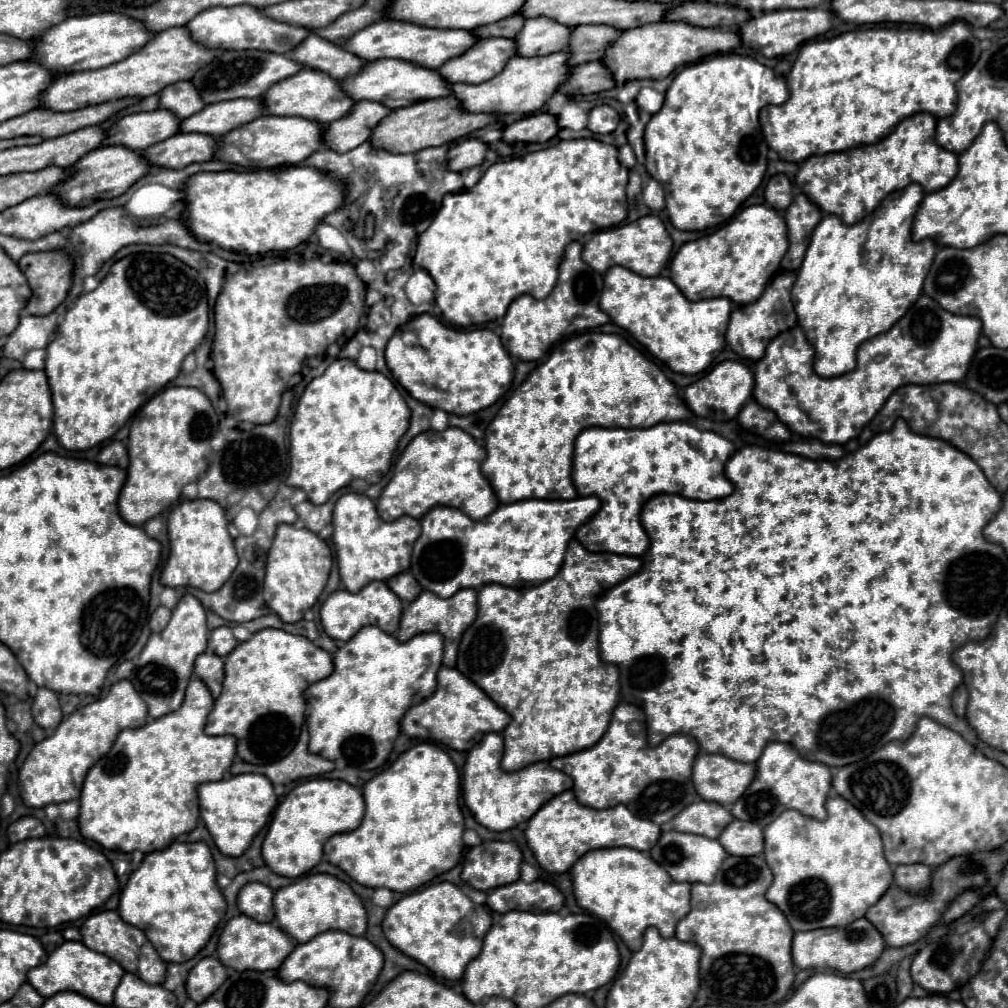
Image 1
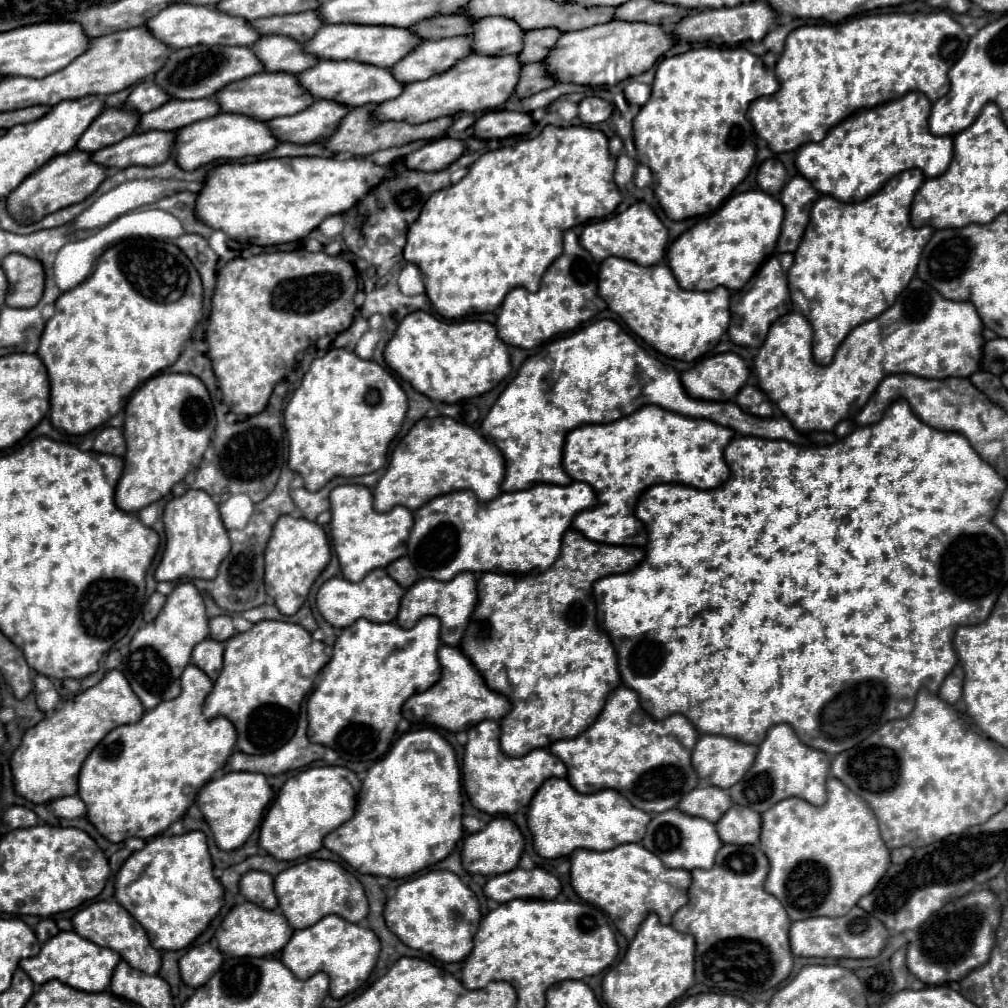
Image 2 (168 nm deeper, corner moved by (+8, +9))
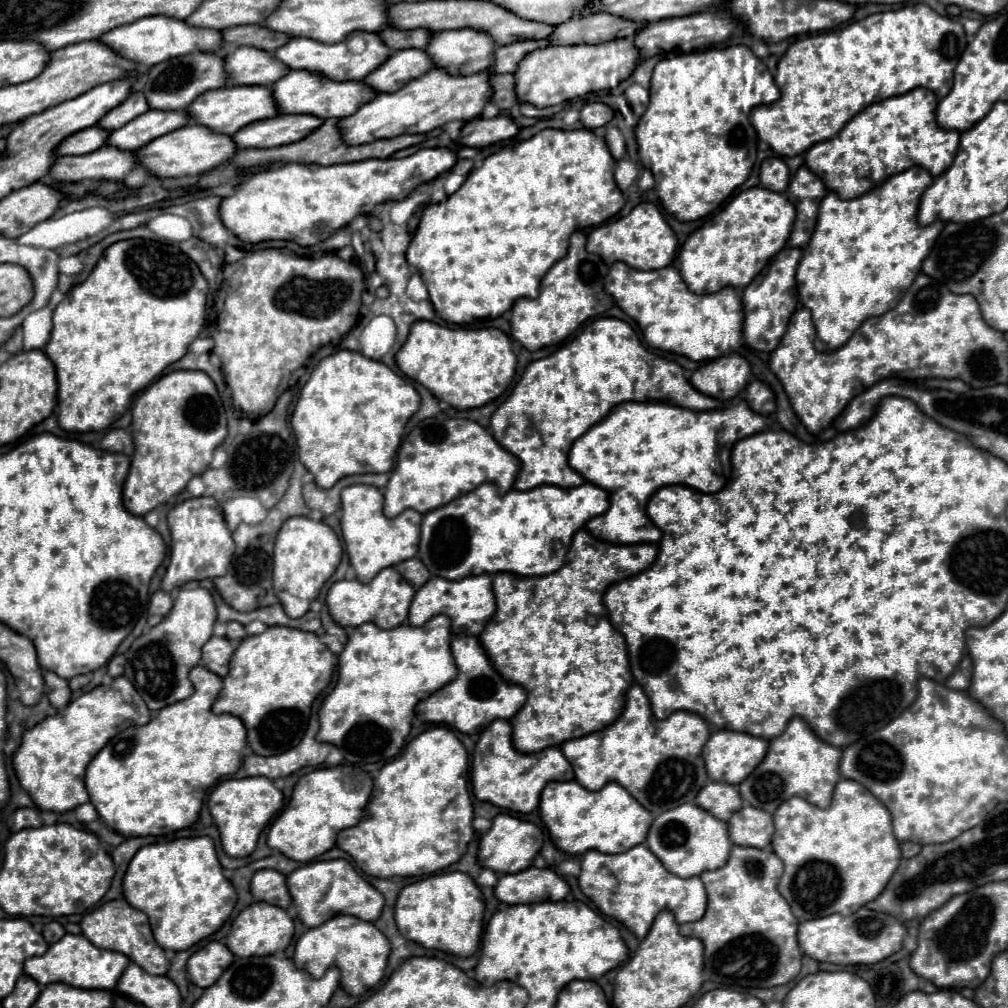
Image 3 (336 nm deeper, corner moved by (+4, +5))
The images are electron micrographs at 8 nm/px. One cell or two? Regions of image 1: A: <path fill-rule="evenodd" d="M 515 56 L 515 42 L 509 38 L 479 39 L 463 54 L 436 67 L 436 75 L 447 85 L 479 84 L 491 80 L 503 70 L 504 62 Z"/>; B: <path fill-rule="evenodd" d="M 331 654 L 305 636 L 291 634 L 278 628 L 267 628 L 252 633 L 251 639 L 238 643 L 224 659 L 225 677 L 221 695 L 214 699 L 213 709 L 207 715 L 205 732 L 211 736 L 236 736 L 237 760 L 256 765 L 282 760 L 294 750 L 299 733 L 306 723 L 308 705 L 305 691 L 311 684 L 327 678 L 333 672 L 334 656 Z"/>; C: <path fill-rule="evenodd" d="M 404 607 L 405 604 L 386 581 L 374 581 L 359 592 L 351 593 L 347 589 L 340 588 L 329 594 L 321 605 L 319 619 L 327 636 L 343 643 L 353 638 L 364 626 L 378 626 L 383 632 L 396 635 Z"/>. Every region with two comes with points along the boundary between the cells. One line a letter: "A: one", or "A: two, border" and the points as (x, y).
A: one
B: one
C: one

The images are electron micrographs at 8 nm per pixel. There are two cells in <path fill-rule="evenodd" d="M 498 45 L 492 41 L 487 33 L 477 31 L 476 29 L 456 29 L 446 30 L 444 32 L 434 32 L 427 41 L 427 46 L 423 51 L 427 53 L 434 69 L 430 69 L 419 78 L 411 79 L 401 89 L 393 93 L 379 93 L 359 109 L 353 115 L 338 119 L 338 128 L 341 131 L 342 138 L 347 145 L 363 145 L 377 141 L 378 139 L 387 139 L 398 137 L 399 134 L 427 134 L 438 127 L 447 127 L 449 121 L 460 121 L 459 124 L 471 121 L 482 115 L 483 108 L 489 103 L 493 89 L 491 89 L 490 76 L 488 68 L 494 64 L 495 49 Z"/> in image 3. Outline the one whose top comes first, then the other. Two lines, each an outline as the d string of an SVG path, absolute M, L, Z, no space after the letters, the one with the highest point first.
M466 28L434 32L423 51L431 58L434 68L444 69L452 76L468 76L488 70L491 64L494 64L497 47L498 45L487 33Z
M430 69L419 78L411 79L401 89L393 93L379 93L359 109L353 115L338 119L338 128L341 131L342 138L347 145L363 145L377 141L378 139L387 139L398 137L399 134L427 134L438 127L447 127L449 121L460 121L459 124L471 121L482 115L483 108L489 103L493 89L491 89L489 70L474 73L468 76L452 76L444 69Z

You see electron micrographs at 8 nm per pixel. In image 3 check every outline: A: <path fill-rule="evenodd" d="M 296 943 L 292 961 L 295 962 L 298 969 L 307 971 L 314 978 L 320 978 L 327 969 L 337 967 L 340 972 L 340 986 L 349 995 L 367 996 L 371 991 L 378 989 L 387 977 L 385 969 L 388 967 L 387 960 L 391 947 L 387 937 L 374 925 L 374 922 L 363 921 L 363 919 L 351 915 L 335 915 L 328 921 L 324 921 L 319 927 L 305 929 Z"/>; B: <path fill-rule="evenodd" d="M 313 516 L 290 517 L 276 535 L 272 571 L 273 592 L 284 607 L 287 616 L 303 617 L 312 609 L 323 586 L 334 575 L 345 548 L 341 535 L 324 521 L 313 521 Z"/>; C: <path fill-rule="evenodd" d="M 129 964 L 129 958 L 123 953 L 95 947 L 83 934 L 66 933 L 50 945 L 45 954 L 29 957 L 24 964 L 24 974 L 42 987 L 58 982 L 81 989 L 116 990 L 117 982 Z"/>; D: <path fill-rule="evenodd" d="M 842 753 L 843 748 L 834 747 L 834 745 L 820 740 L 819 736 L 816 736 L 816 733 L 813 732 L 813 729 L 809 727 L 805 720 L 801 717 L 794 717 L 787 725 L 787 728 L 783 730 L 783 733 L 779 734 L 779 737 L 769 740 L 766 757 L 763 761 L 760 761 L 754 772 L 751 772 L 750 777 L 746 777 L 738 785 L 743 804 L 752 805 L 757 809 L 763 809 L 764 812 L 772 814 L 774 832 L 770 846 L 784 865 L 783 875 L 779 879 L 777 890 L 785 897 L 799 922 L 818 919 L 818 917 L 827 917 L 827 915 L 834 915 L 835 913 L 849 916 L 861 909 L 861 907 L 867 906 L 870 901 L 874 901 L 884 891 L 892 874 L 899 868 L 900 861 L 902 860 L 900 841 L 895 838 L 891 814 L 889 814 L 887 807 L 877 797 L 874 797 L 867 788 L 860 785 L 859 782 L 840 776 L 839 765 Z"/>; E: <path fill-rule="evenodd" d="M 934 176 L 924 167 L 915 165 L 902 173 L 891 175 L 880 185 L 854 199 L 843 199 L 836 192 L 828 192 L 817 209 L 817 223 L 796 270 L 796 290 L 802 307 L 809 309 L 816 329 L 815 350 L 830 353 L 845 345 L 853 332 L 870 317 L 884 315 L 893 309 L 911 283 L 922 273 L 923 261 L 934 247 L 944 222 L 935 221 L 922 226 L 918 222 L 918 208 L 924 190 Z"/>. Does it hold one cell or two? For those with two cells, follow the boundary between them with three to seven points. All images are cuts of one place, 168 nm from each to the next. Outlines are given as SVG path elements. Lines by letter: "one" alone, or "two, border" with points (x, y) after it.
A: one
B: one
C: one
D: two, border (841, 777), (834, 786), (827, 806), (820, 807), (796, 795), (785, 800), (774, 814)
E: one

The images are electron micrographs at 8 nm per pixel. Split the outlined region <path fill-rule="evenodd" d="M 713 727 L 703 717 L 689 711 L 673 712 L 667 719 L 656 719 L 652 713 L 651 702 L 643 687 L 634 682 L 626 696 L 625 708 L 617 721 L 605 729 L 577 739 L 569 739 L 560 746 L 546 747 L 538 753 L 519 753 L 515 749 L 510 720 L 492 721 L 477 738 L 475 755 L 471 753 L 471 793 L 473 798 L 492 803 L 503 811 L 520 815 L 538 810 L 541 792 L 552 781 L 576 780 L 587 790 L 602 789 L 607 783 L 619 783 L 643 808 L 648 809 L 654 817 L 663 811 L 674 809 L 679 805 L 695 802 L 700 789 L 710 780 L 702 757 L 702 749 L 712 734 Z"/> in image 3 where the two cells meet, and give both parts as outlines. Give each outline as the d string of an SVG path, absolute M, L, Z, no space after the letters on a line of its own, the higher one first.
M634 682L627 692L625 708L617 721L601 731L569 739L560 746L564 757L572 765L574 780L582 787L596 791L615 781L656 817L668 809L695 802L700 789L710 780L702 757L702 749L712 732L713 727L707 724L703 717L689 711L673 712L667 719L656 719L643 687Z
M510 720L492 721L477 738L475 755L471 753L471 793L473 798L492 803L503 811L520 815L538 810L541 792L552 781L574 780L571 763L564 757L561 746L546 747L538 753L519 753L513 741Z

